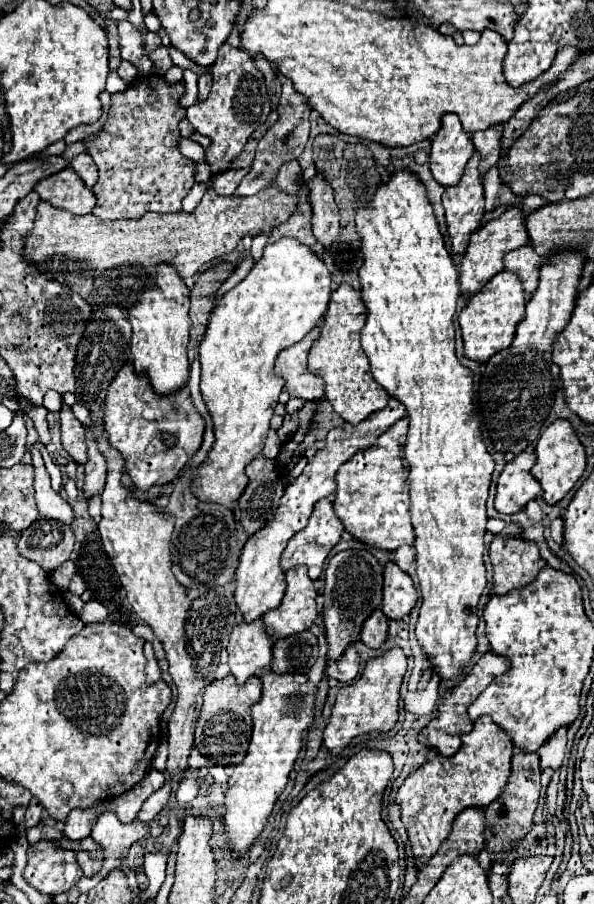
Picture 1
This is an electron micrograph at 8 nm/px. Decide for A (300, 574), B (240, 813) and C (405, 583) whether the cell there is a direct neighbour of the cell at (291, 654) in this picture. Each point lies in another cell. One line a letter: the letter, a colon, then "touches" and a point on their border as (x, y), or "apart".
A: touches (292, 634)
B: touches (286, 672)
C: apart

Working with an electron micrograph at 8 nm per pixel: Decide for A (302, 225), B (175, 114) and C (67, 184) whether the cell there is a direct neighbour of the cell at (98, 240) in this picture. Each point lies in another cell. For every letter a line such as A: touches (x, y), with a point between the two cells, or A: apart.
A: touches (289, 218)
B: touches (134, 218)
C: touches (64, 209)

